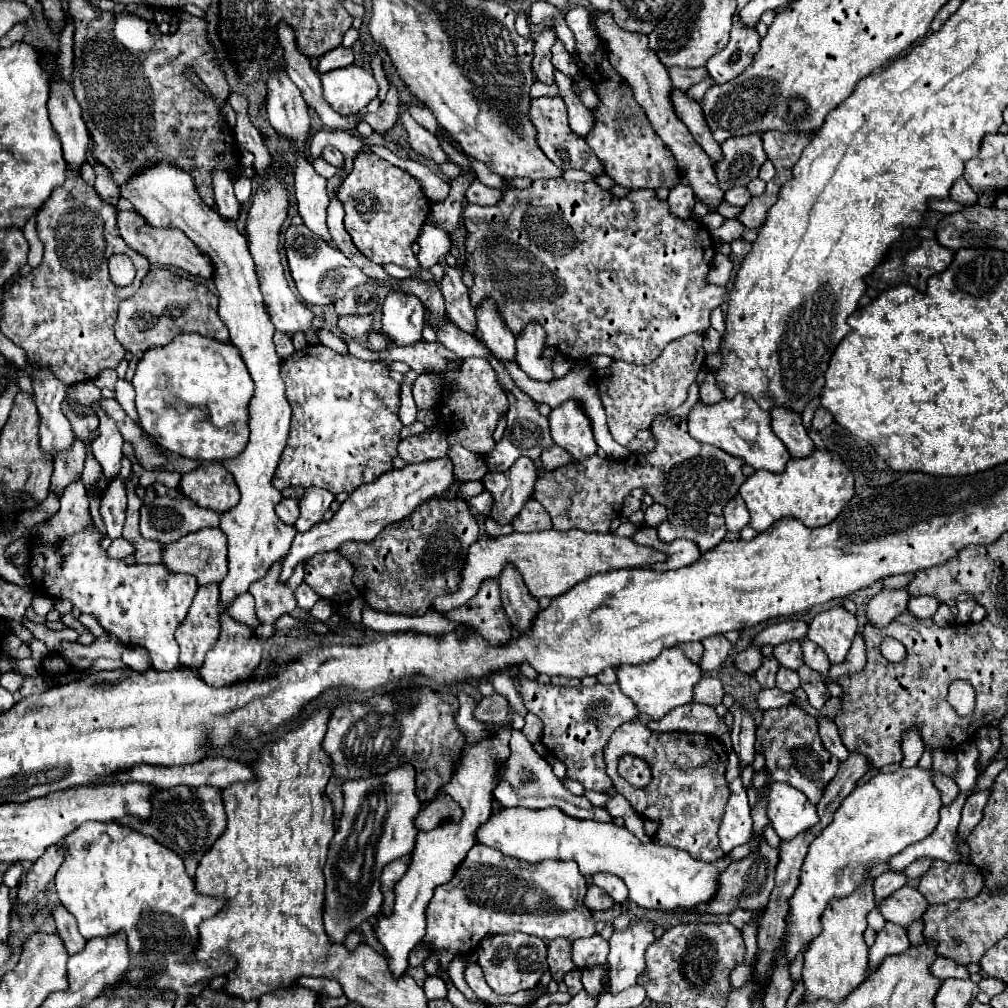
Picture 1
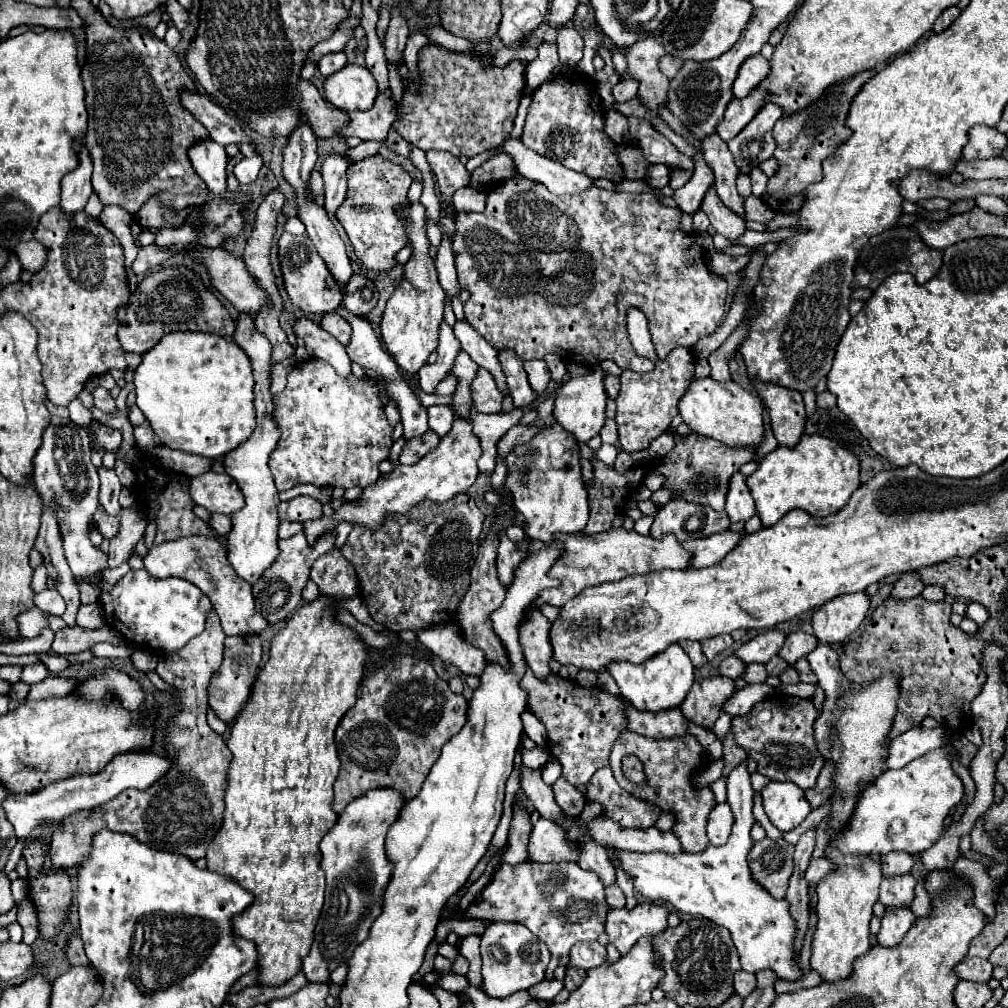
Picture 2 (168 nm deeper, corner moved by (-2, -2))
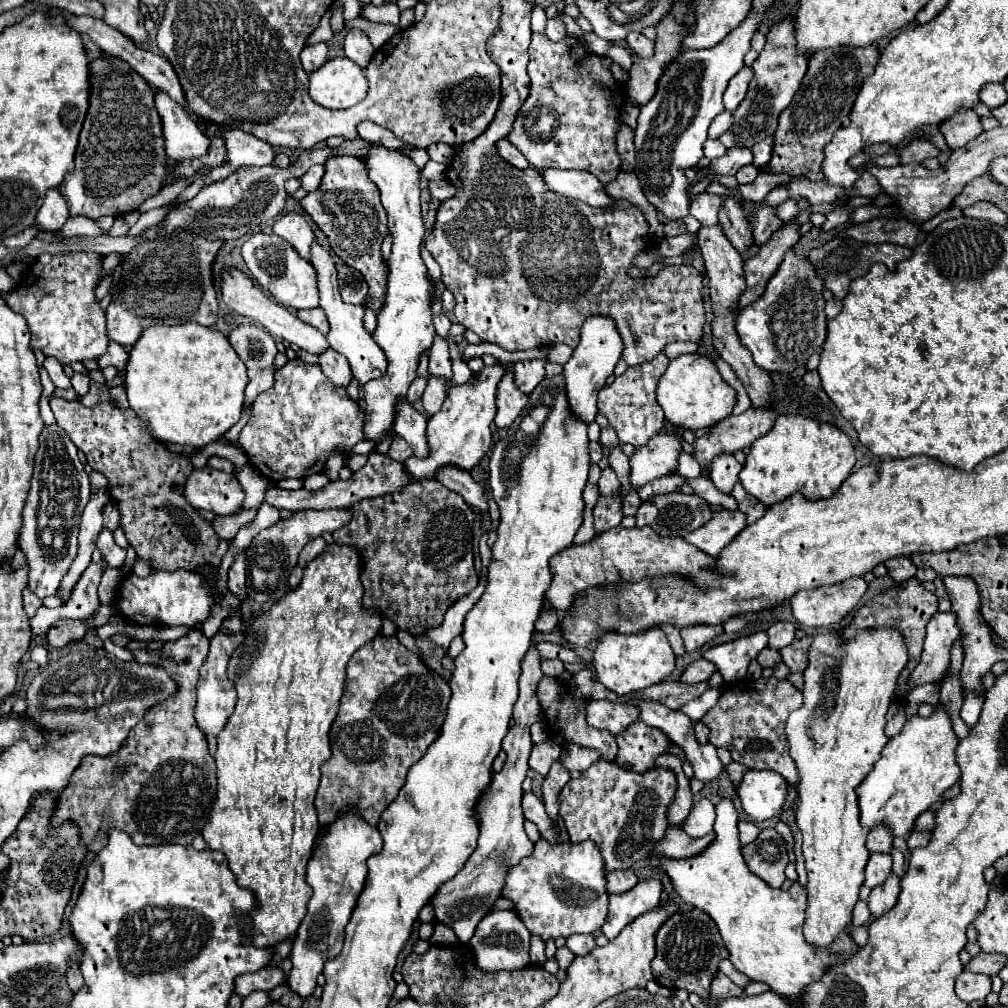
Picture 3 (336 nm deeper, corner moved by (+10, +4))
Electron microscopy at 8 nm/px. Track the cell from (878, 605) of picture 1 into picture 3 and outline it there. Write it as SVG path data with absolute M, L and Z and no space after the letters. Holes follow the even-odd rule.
M894 557L894 559L888 559L884 565L888 569L888 575L894 581L906 581L916 575L916 567L912 565L912 561L908 557Z

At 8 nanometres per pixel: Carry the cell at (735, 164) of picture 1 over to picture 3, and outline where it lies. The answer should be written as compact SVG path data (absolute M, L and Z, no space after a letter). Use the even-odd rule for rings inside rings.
M784 19L782 23L774 25L768 33L768 43L760 51L758 59L752 63L754 77L748 87L748 95L734 111L734 123L732 127L720 137L720 143L726 149L734 147L746 147L752 149L754 143L774 135L778 127L778 115L790 105L794 93L800 87L800 81L806 73L808 57L796 53L796 39L794 39L794 23L792 19Z

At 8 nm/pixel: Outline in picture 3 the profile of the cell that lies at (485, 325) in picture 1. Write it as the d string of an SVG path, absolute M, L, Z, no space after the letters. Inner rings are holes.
M506 363L504 367L504 377L498 385L498 393L496 393L496 405L498 405L498 415L494 419L498 429L506 429L514 423L514 419L522 413L522 409L528 403L528 397L516 387L514 383L514 365Z

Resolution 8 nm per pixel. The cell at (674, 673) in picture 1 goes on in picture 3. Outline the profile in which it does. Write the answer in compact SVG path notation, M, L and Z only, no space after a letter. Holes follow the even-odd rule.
M660 627L650 629L642 635L618 635L618 633L606 633L596 651L592 661L598 681L612 689L618 695L626 695L630 691L642 691L650 685L662 683L674 669L676 669L676 655Z

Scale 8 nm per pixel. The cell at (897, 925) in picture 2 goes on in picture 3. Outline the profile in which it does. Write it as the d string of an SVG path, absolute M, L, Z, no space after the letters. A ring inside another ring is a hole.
M892 873L886 879L886 883L880 887L874 887L868 897L868 907L870 907L872 919L886 915L886 911L890 911L894 907L894 903L898 901L898 895L900 895L900 879Z

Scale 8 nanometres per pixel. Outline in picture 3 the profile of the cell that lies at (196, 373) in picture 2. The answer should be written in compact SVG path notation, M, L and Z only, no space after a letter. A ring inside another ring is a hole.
M182 323L176 327L146 327L142 339L132 345L124 379L130 407L146 423L146 427L150 427L150 433L158 441L190 445L196 449L222 439L224 433L238 423L244 405L244 389L248 383L246 367L230 347L226 335L214 327L204 327L198 323Z

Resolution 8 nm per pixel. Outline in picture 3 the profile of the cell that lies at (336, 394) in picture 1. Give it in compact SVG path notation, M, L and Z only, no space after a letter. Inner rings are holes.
M290 359L276 371L274 387L258 395L252 405L250 421L238 439L248 461L270 483L278 483L286 477L306 479L314 473L322 473L330 455L340 453L346 461L350 449L360 441L364 441L360 403L352 401L344 387L332 385L320 365L310 365L302 359Z

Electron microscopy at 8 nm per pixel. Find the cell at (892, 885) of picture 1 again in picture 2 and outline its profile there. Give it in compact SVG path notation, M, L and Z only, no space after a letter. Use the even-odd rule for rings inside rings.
M890 851L880 855L882 863L882 873L888 875L902 875L912 869L912 855L906 851Z

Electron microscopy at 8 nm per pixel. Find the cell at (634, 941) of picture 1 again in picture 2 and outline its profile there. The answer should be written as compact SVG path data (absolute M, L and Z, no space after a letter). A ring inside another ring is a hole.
M640 903L634 909L610 909L606 919L605 933L610 943L626 955L630 947L646 935L658 935L668 927L668 909L656 903Z

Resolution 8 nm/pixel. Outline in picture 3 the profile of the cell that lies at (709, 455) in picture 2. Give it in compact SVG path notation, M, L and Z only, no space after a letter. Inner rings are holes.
M750 407L742 415L720 421L708 435L694 439L694 459L704 471L710 471L714 457L722 453L734 455L736 451L750 447L758 437L766 435L772 429L776 417L778 413L774 409L766 411Z

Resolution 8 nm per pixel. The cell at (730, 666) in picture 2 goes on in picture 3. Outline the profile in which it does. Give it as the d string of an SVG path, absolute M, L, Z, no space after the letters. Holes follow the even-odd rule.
M698 659L694 663L688 665L688 669L682 673L682 679L684 683L698 683L698 681L708 681L712 677L712 673L716 671L714 663L706 661L706 659Z

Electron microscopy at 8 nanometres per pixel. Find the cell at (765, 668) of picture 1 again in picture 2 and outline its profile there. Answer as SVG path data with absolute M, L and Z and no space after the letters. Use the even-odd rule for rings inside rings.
M772 657L772 659L766 663L768 675L780 675L786 667L788 667L788 663L786 663L782 657Z

